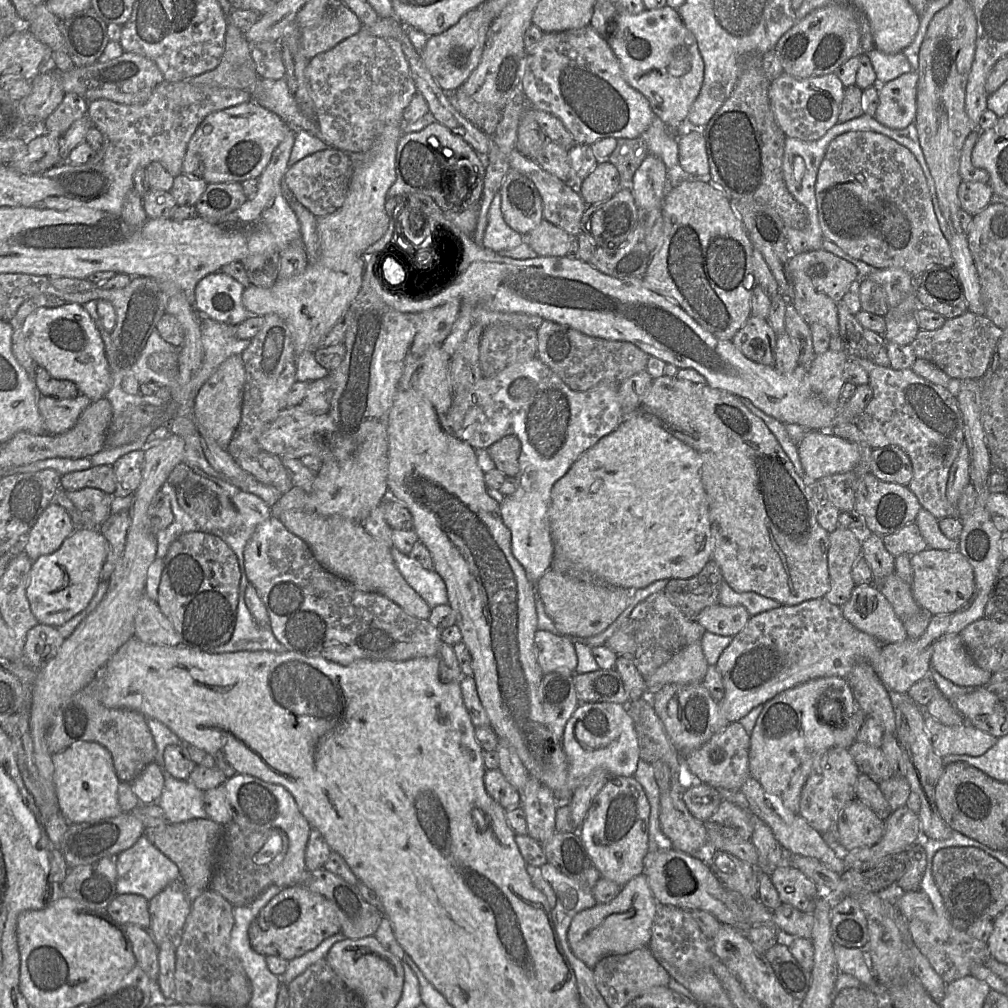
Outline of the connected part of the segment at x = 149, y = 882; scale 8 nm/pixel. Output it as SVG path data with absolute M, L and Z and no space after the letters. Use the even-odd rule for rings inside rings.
M144 834L129 849L117 856L116 890L118 894L138 894L148 901L168 884L180 880L177 865L162 853Z

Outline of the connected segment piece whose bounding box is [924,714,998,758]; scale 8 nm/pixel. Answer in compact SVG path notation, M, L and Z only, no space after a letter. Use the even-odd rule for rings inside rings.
M926 714L924 723L934 750L943 758L953 754L980 756L998 739L967 722L946 726Z

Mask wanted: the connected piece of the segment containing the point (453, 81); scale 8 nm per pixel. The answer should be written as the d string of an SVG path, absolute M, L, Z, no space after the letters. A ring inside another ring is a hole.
M479 6L464 14L446 31L429 37L424 49L420 52L420 57L444 92L451 93L460 88L477 67L491 23L482 13L482 7Z

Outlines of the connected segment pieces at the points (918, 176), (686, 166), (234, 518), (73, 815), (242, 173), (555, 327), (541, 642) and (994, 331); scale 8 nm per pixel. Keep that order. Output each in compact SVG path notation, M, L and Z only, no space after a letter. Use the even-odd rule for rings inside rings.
M848 131L834 138L818 169L815 196L823 238L851 257L877 269L901 268L913 277L921 276L933 265L954 267L921 165L908 148L888 136L874 131Z
M702 128L683 133L678 138L679 164L688 176L711 182L706 140Z
M184 462L176 465L168 476L167 483L175 489L181 508L193 518L203 532L234 534L241 529L242 518L223 489L195 473Z
M78 741L53 754L52 762L59 810L69 824L113 818L123 813L118 802L120 780L105 747L91 741Z
M249 100L237 106L210 113L192 135L185 152L182 173L204 180L207 184L257 179L268 165L272 153L290 129L277 114Z
M544 320L537 330L536 357L547 365L569 388L585 392L602 381L621 384L646 369L650 355L636 345L591 337L569 326Z
M537 630L534 636L534 653L543 674L554 671L574 674L578 660L570 638Z
M967 311L958 317L946 319L944 325L936 330L919 330L911 345L917 358L935 364L952 379L980 379L990 364L1002 331L988 317Z

